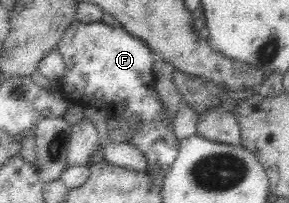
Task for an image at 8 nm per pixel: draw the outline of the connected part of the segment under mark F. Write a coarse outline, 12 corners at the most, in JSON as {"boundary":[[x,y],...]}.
{"boundary":[[73,21],[60,92],[124,103],[125,143],[165,178],[180,139],[155,91],[156,55],[121,25]]}

